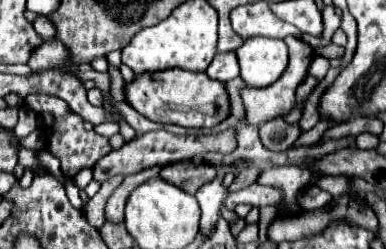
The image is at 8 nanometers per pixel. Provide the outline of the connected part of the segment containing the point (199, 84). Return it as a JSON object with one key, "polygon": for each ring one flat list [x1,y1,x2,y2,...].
{"polygon":[[167,69,165,73,137,75,135,81,125,87,125,97,135,111,151,121,175,123,191,129,215,127,231,113,231,101,225,83,213,81,207,77,207,73,195,73,187,69]]}

